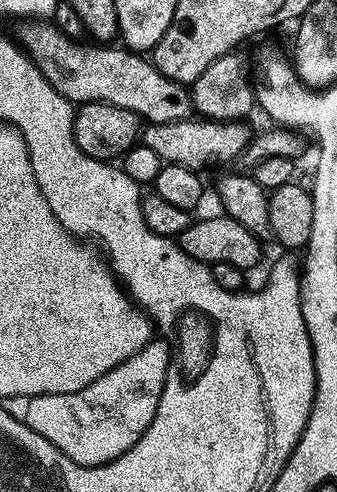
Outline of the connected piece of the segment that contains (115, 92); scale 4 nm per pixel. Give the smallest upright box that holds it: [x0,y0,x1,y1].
[17,20,191,124]

